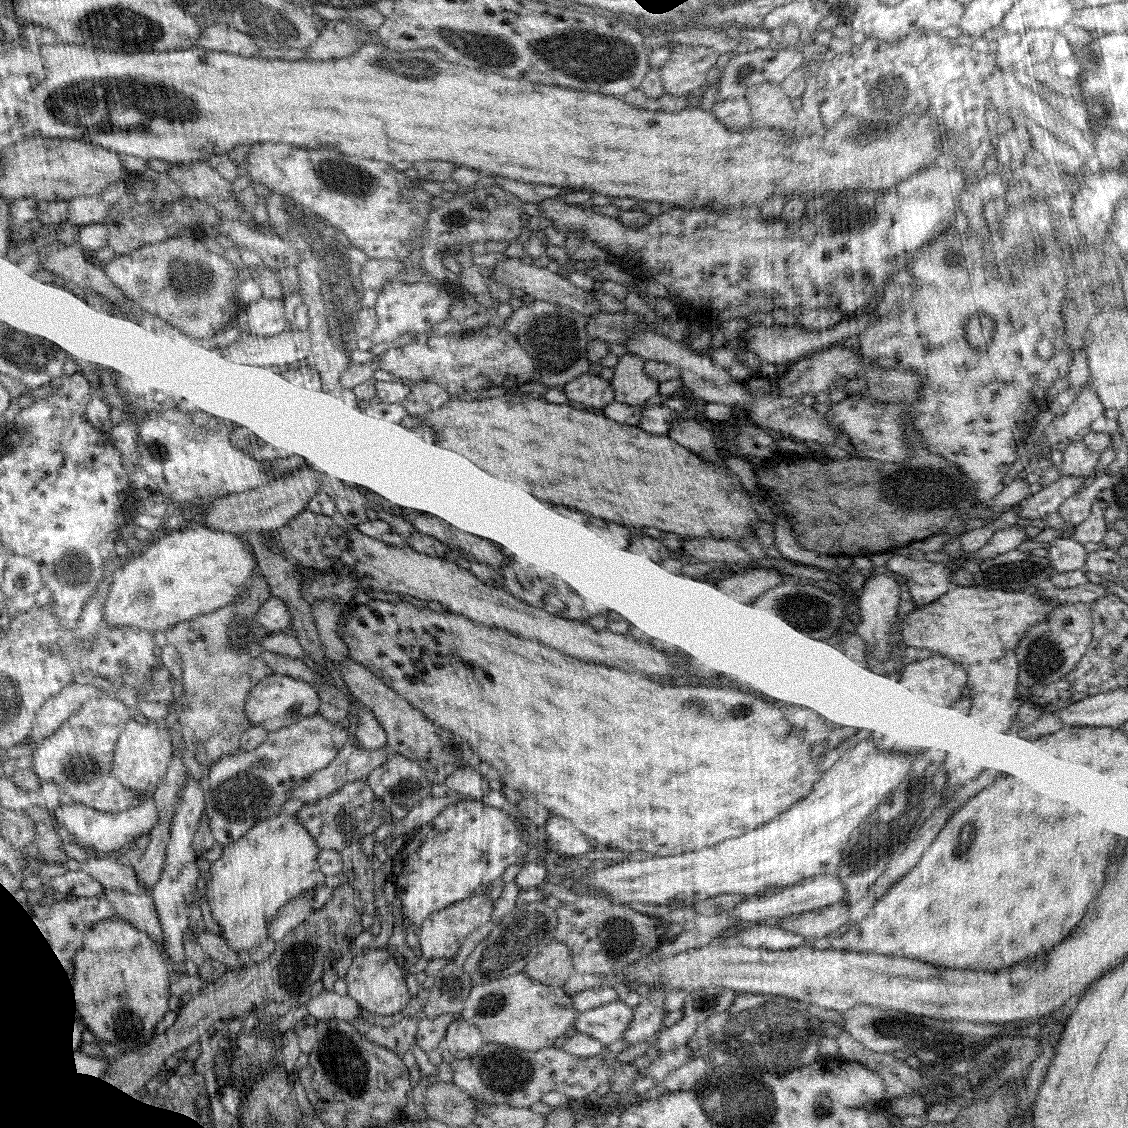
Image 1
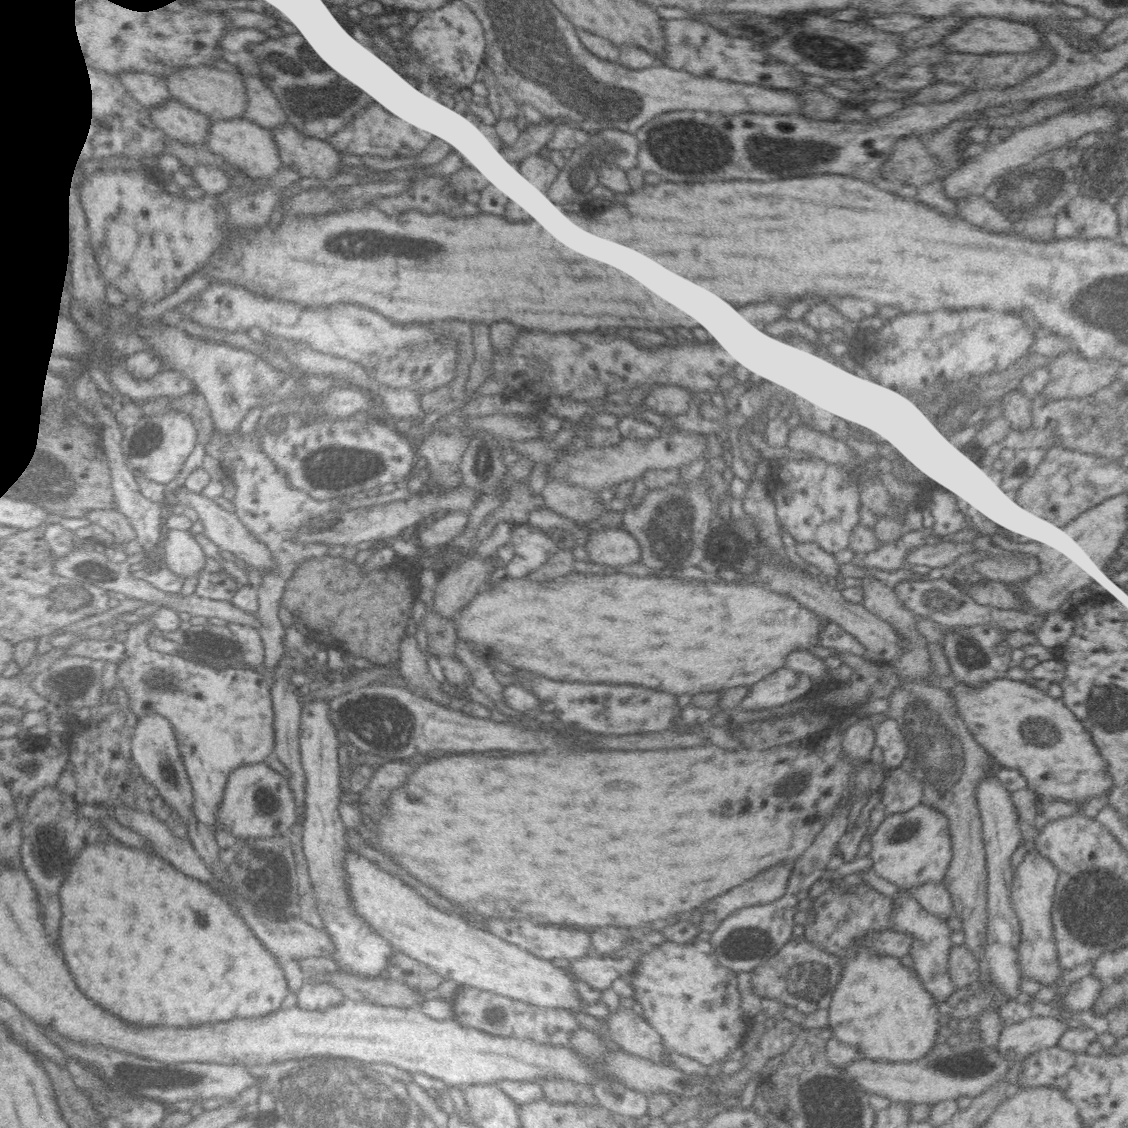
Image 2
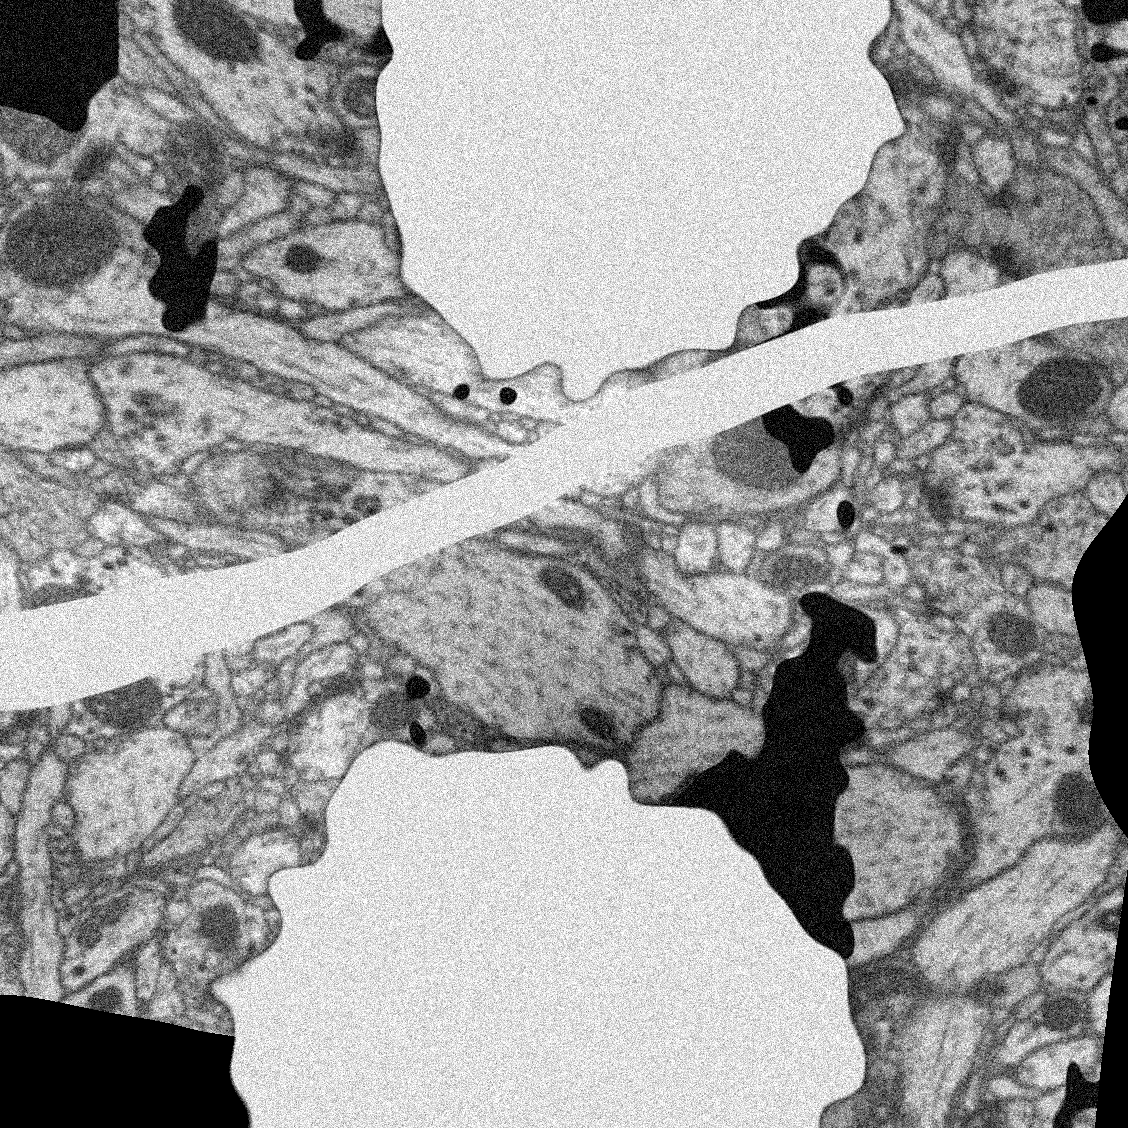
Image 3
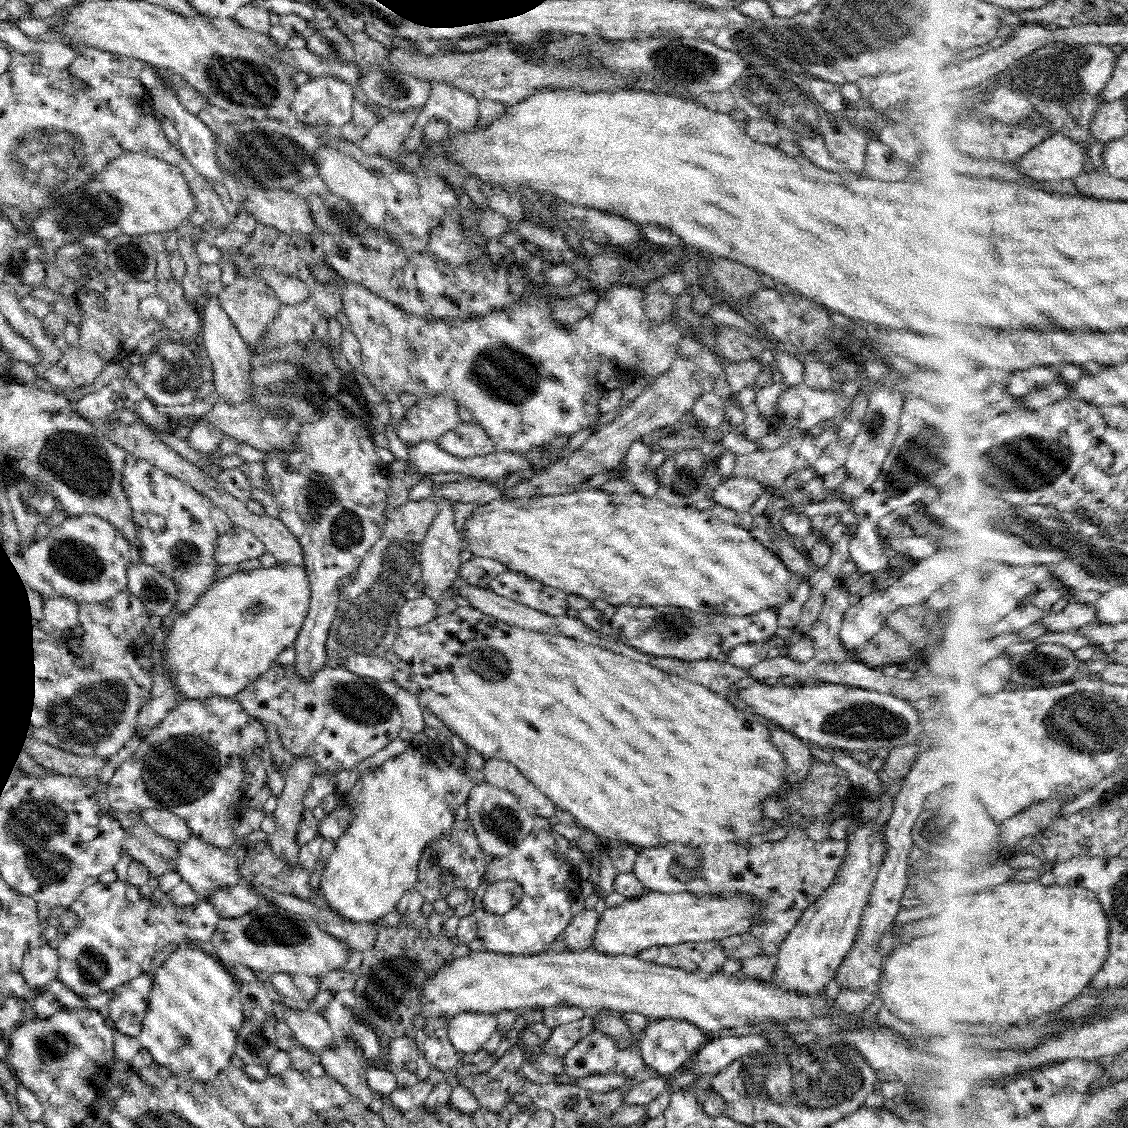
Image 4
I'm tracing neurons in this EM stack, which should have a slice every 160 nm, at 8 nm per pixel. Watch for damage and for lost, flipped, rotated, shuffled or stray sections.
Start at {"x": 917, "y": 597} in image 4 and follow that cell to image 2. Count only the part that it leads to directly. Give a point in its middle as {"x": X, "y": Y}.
{"x": 412, "y": 666}

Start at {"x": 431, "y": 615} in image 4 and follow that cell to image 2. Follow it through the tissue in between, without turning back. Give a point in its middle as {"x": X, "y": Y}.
{"x": 894, "y": 752}

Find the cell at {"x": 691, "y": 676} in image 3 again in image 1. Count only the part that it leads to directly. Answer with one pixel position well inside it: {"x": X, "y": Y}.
{"x": 936, "y": 682}

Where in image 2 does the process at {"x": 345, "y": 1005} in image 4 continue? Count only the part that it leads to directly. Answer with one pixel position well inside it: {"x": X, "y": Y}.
{"x": 891, "y": 1124}

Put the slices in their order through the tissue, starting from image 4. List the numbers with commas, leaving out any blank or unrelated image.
4, 2, 1, 3

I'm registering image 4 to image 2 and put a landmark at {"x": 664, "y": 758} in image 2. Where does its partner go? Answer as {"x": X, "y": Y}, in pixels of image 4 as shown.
{"x": 609, "y": 662}

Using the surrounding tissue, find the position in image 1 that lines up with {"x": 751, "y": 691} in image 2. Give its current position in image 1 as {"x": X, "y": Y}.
{"x": 426, "y": 542}

